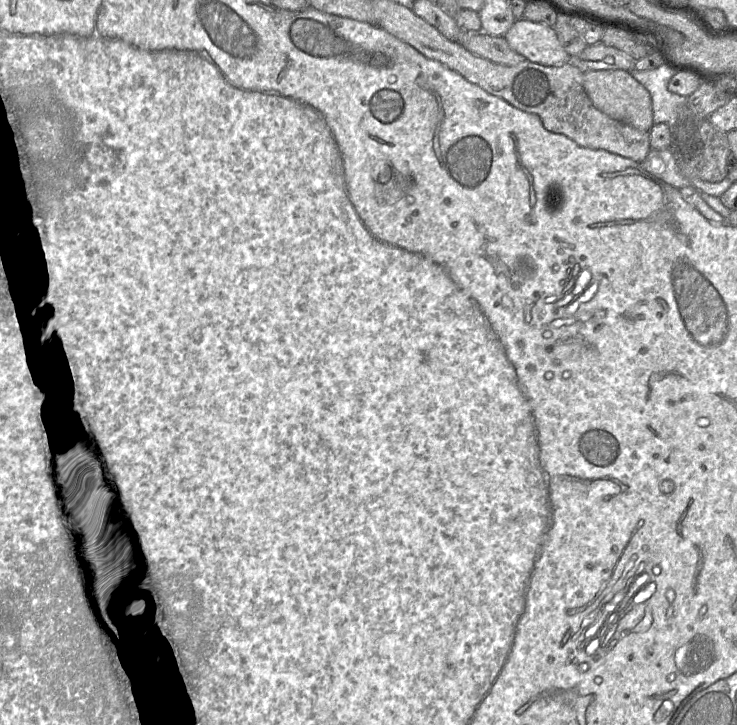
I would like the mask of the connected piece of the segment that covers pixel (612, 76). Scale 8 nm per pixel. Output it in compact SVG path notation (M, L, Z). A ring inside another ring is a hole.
M595 70L583 74L583 86L593 105L609 117L649 132L653 124L652 99L647 89L626 70Z

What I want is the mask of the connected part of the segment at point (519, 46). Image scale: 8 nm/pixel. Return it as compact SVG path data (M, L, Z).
M518 19L504 35L509 46L526 60L544 66L562 66L570 55L564 50L553 27Z

